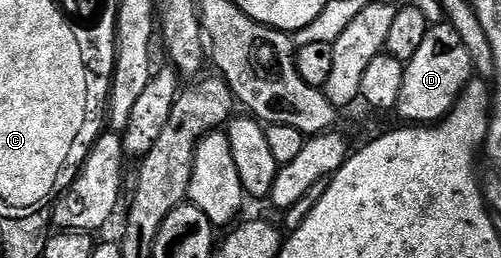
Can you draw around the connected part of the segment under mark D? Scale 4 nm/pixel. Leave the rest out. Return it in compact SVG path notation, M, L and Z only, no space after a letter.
M444 21L428 26L425 41L417 48L417 54L403 68L405 81L401 81L401 97L397 115L411 125L434 125L446 119L455 108L459 94L473 78L469 49L461 37L457 37L451 24Z

